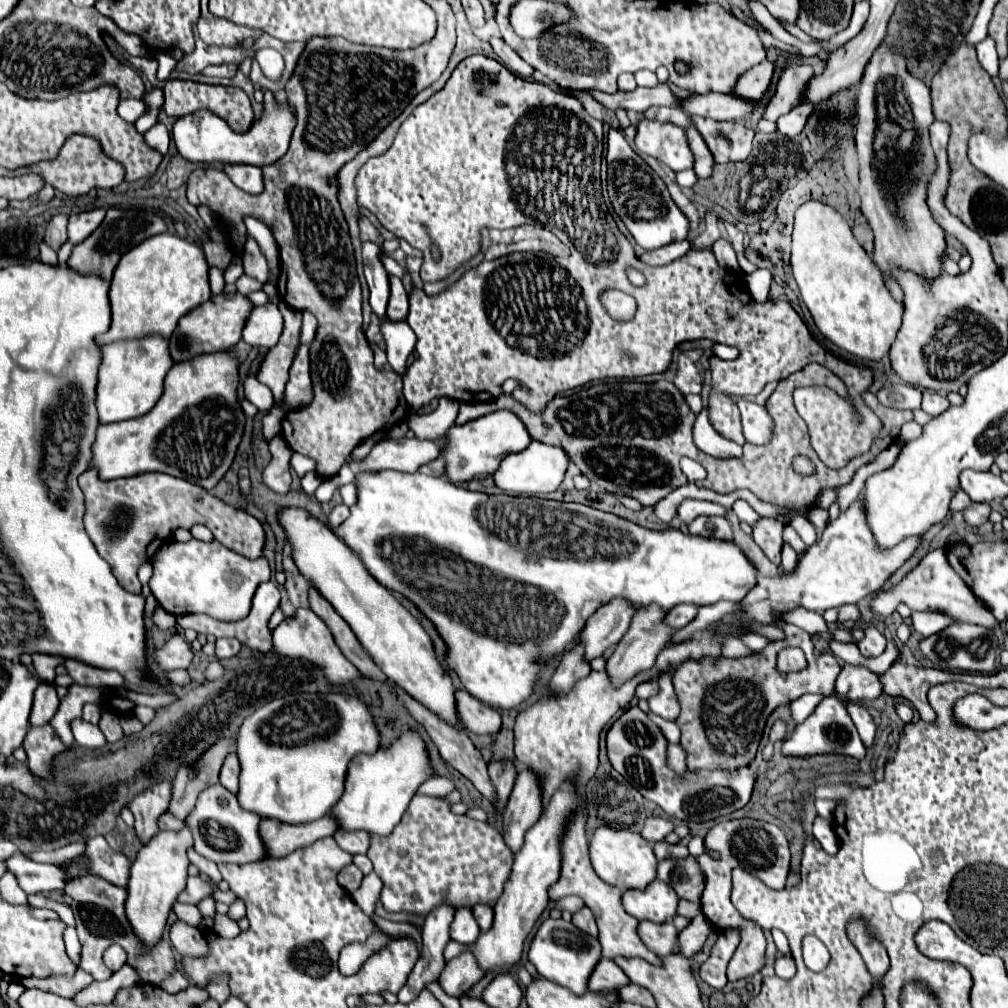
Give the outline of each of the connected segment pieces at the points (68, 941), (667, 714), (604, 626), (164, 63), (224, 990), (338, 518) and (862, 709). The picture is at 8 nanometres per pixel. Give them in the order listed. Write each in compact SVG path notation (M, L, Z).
M70 926L66 927L64 931L64 942L68 956L74 963L78 963L80 959L81 945L75 928Z
M676 667L668 673L660 673L658 675L658 683L660 683L660 693L652 699L648 699L648 707L652 713L664 717L664 719L676 719L678 715L678 701L674 697L674 689L672 689L672 675L674 675Z
M614 599L602 605L584 625L578 643L584 647L584 659L592 661L600 657L608 647L616 645L626 629L630 629L630 621L634 617L634 607L624 599Z
M157 52L155 58L158 61L156 77L158 79L168 79L170 73L174 70L177 61L165 52Z
M214 977L214 981L208 983L208 989L212 999L216 999L218 1003L226 1001L226 997L230 997L230 991L228 991L228 983L226 983L226 977Z
M340 503L340 505L336 505L334 509L332 509L332 513L328 515L328 523L330 523L330 527L332 529L336 529L346 517L350 515L350 509L348 509L348 505L344 505L344 503Z
M848 702L846 709L864 743L866 749L874 743L877 726L865 706L859 703Z

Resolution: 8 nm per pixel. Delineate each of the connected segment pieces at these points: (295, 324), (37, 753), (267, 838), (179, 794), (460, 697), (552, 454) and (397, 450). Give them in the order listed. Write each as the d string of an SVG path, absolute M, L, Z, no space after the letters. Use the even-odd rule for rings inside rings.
M280 301L280 313L284 317L284 331L278 341L262 359L258 369L258 381L268 385L274 393L274 397L282 397L284 385L288 381L288 369L292 365L296 347L298 347L298 331L302 325L302 313L288 307L284 301Z
M50 725L32 727L22 743L28 753L28 767L34 775L50 779L52 777L52 759L54 755L66 751L62 741L54 735Z
M328 813L326 817L304 825L282 825L274 819L260 821L260 837L266 849L266 857L286 857L296 849L308 847L314 841L334 835L336 821Z
M218 741L196 761L196 765L180 767L172 783L172 799L168 813L178 819L186 819L186 815L194 809L198 793L204 787L218 783L220 767L230 751L234 751L234 741Z
M456 691L456 713L464 729L478 735L494 735L500 729L500 715L490 705L478 701L468 691Z
M532 441L524 451L512 453L502 459L502 465L494 471L494 485L504 493L512 496L543 497L550 491L558 489L564 479L564 471L568 467L568 457L560 447L546 445L540 441Z
M382 439L378 441L372 451L358 463L358 471L402 471L414 473L420 465L434 461L440 455L444 439L432 441L418 441L418 439Z

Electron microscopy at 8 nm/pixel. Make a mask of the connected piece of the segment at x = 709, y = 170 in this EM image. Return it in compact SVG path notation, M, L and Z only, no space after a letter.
M694 125L686 127L686 135L688 135L688 141L690 141L690 149L694 153L694 171L700 179L708 179L712 177L714 173L714 167L716 167L716 161L708 149L708 145L702 141L702 135L694 129Z

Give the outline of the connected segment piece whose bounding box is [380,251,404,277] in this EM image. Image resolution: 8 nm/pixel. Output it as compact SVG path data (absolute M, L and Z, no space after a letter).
M380 251L380 261L382 261L382 265L384 265L384 269L390 273L390 275L396 275L396 277L402 277L402 273L404 273L404 269L388 255L388 253L384 253L384 251Z

